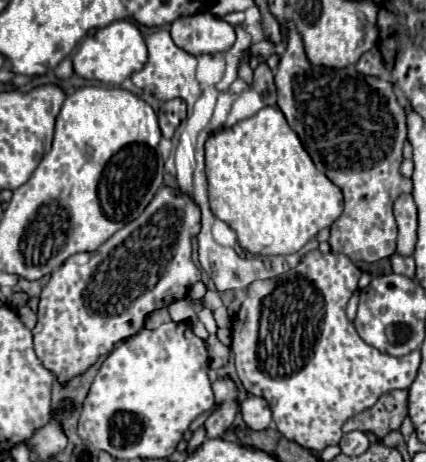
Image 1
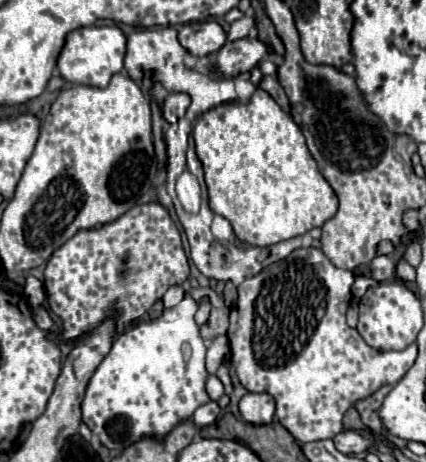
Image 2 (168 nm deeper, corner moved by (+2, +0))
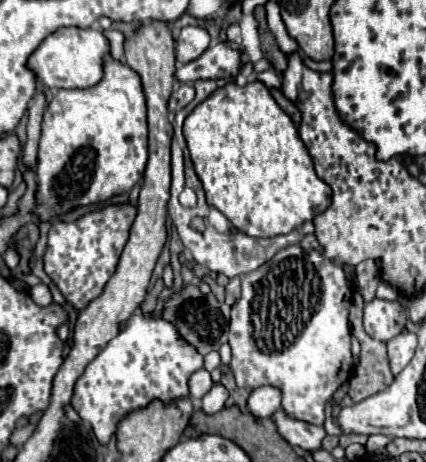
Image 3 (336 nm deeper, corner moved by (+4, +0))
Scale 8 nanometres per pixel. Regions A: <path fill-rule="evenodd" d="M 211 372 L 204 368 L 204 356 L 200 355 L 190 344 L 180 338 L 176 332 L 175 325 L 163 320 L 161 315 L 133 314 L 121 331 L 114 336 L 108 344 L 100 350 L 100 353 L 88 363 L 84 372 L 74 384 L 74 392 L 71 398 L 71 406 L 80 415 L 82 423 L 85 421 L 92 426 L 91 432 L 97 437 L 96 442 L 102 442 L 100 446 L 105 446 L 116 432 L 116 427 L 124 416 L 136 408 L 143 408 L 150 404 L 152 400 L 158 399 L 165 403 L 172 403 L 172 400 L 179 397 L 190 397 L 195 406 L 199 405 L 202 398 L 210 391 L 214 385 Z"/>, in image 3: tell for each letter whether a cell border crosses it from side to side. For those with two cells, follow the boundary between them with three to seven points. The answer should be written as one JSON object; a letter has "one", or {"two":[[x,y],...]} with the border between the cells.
{"A":{"two":[[203,367],[196,369],[187,378],[189,396]]}}

